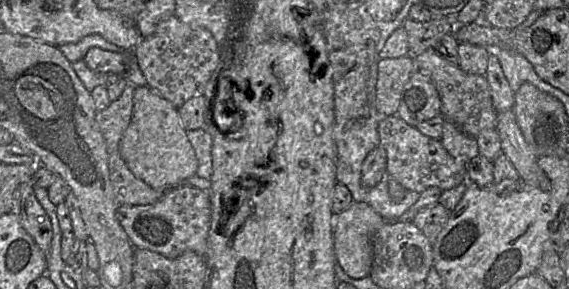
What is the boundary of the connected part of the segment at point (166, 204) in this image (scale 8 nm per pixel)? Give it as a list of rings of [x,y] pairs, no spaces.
[[[191,185],[169,189],[155,203],[148,205],[119,205],[116,218],[135,248],[143,248],[174,259],[185,251],[205,256],[211,220],[208,190]]]

